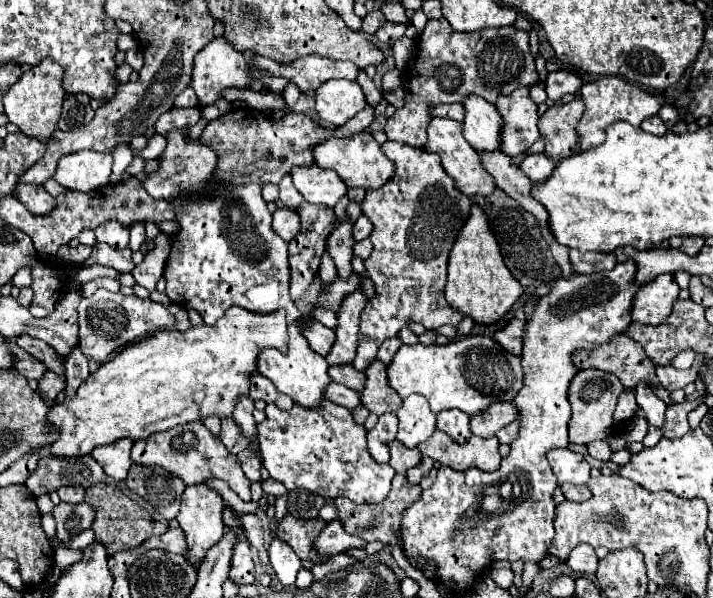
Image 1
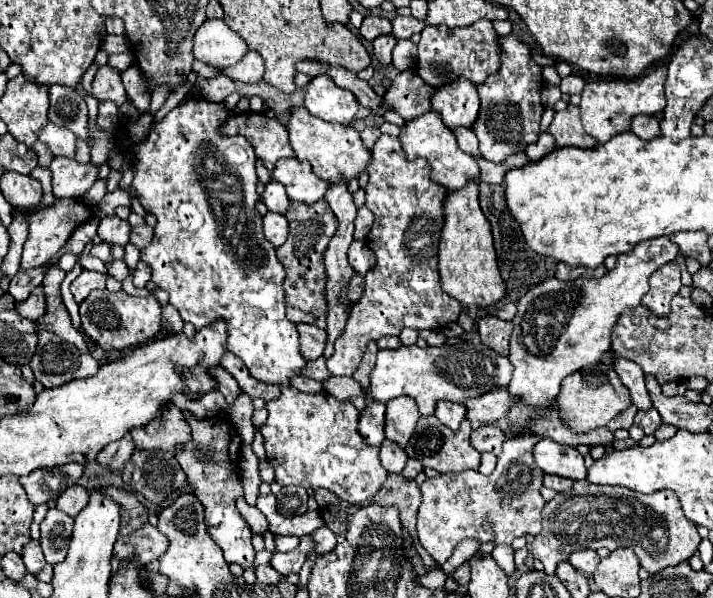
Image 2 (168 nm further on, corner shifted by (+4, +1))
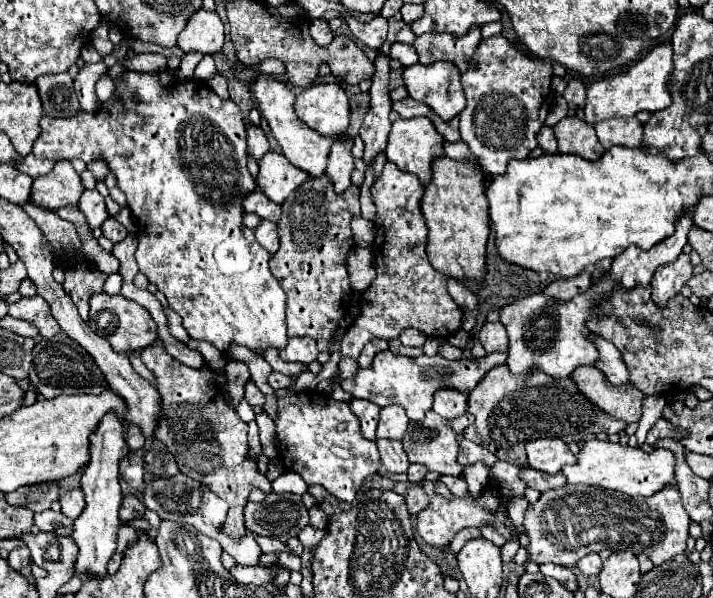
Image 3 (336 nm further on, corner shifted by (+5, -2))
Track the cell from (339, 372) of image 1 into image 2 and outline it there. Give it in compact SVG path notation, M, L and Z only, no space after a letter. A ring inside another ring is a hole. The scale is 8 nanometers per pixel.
M318 358L318 360L308 360L306 372L302 372L302 374L304 374L304 376L308 376L308 378L314 378L314 380L320 380L320 382L324 382L324 380L332 378L330 370L326 368L326 358Z

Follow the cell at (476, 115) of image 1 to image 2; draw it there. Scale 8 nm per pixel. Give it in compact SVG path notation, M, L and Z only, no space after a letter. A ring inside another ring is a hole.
M456 80L446 88L436 88L432 108L442 116L448 128L472 128L480 114L480 98L470 80Z

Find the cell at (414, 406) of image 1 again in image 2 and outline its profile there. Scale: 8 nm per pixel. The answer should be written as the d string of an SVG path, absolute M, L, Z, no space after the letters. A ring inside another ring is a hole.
M398 396L386 402L386 438L406 448L420 418L418 404L410 396Z

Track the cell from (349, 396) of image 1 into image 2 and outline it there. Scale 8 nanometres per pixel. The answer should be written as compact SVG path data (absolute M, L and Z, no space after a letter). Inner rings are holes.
M294 376L294 380L290 382L290 386L298 388L300 392L306 392L306 394L318 394L318 392L326 392L322 382L316 382L312 378L306 378L306 376Z

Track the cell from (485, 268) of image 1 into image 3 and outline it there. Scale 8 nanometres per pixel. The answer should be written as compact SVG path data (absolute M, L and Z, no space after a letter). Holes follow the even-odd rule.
M449 157L433 159L433 179L425 185L421 211L429 229L427 255L433 267L459 281L485 277L485 245L489 237L489 215L485 199L485 177L473 161L455 161Z

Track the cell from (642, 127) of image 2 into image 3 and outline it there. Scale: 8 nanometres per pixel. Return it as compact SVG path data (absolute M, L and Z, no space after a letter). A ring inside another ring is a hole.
M637 117L629 119L605 119L595 125L599 143L605 149L611 149L613 145L623 145L623 147L639 147L641 145L641 135L643 135L643 125L637 121Z

